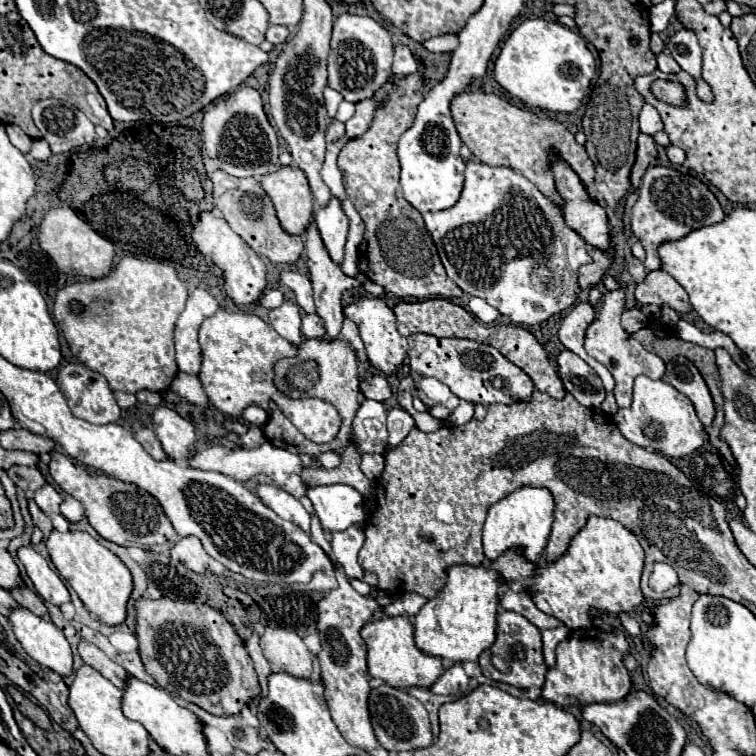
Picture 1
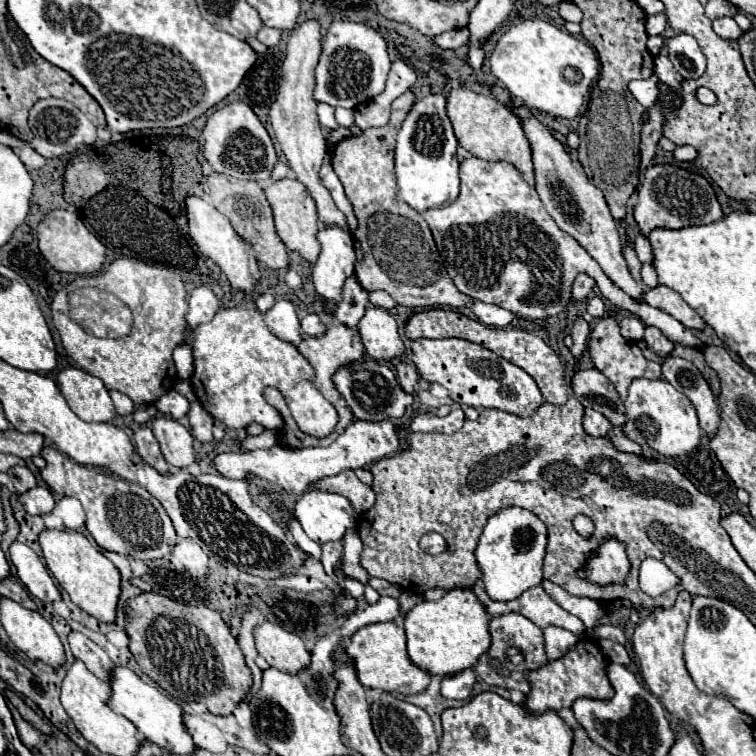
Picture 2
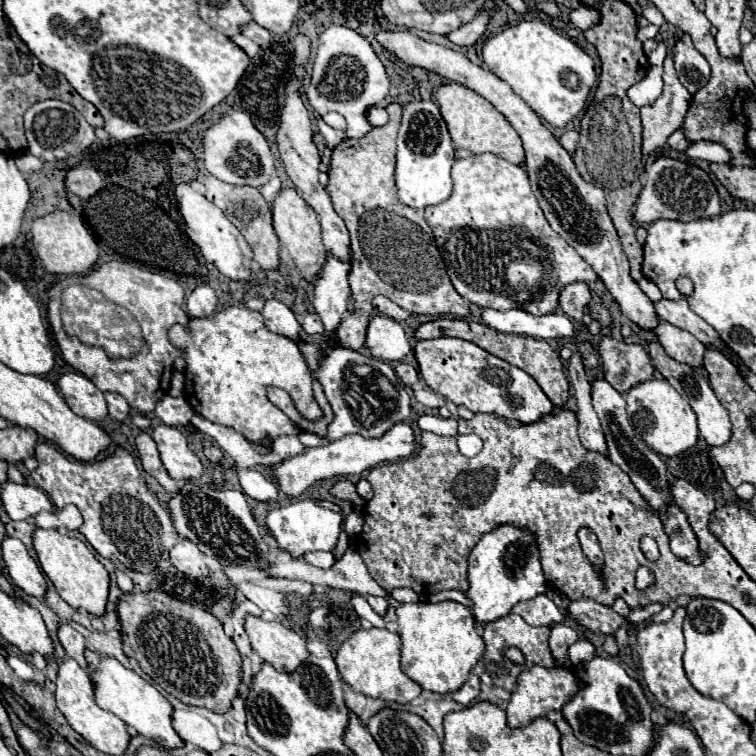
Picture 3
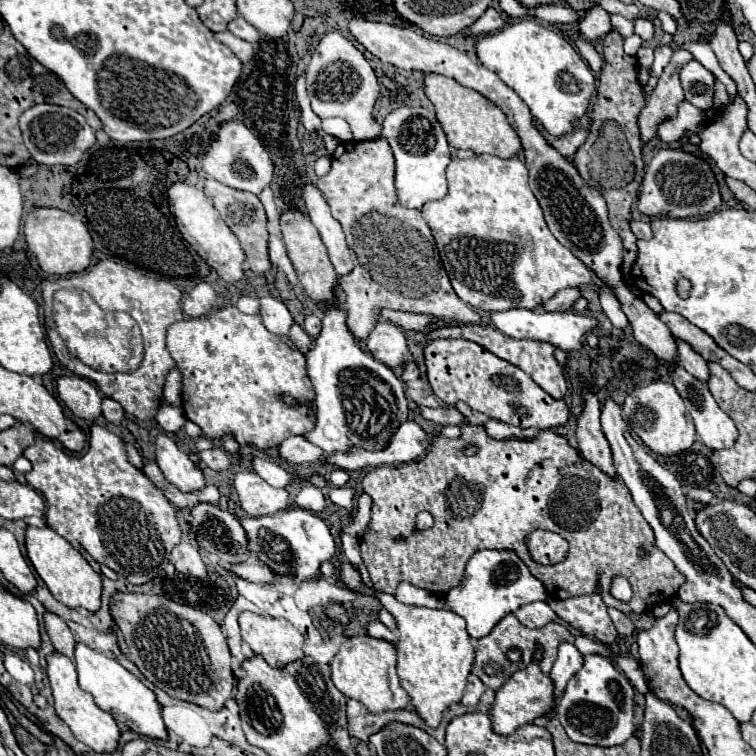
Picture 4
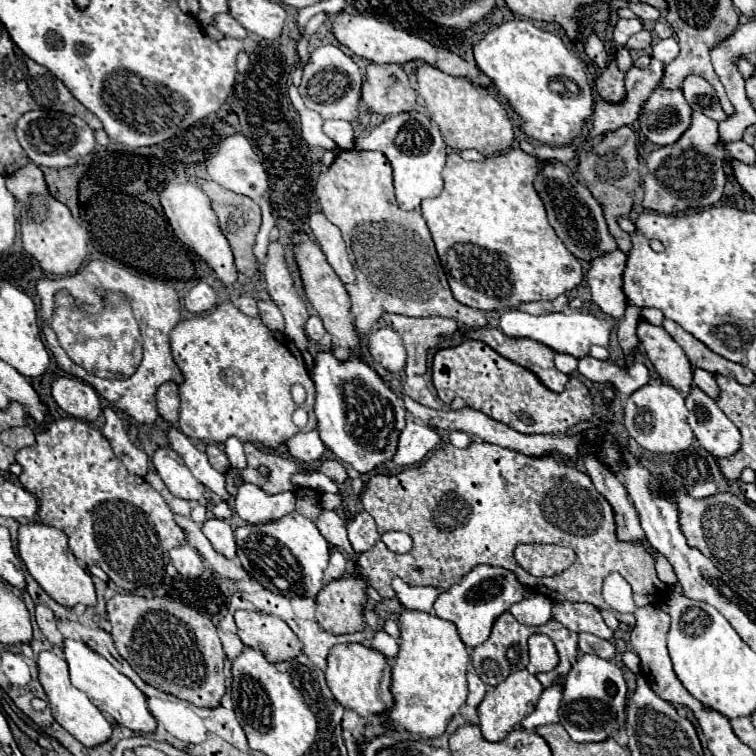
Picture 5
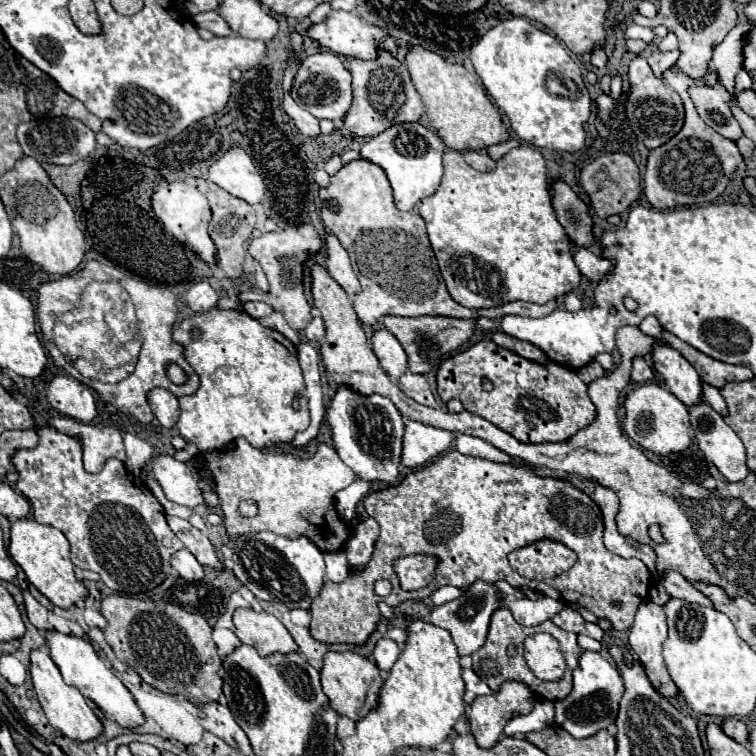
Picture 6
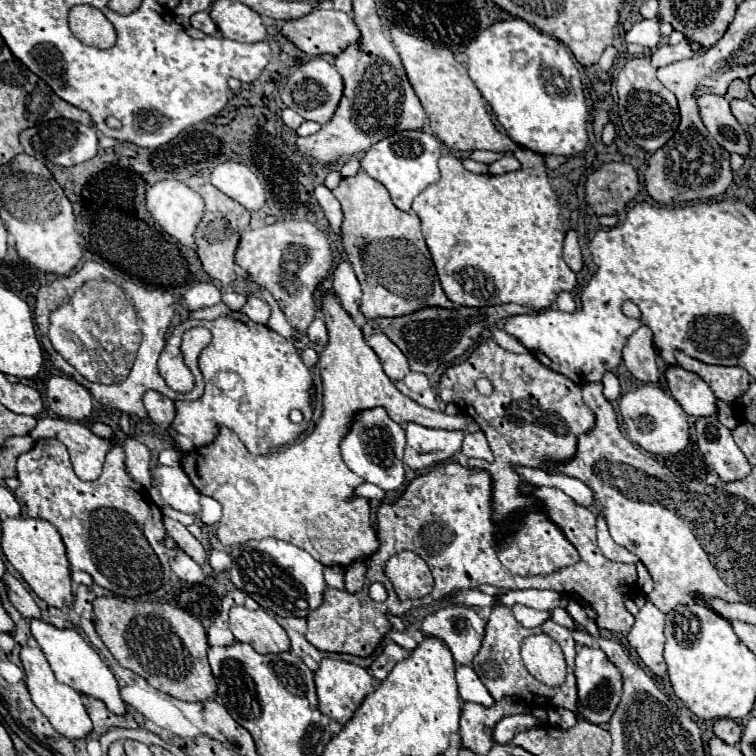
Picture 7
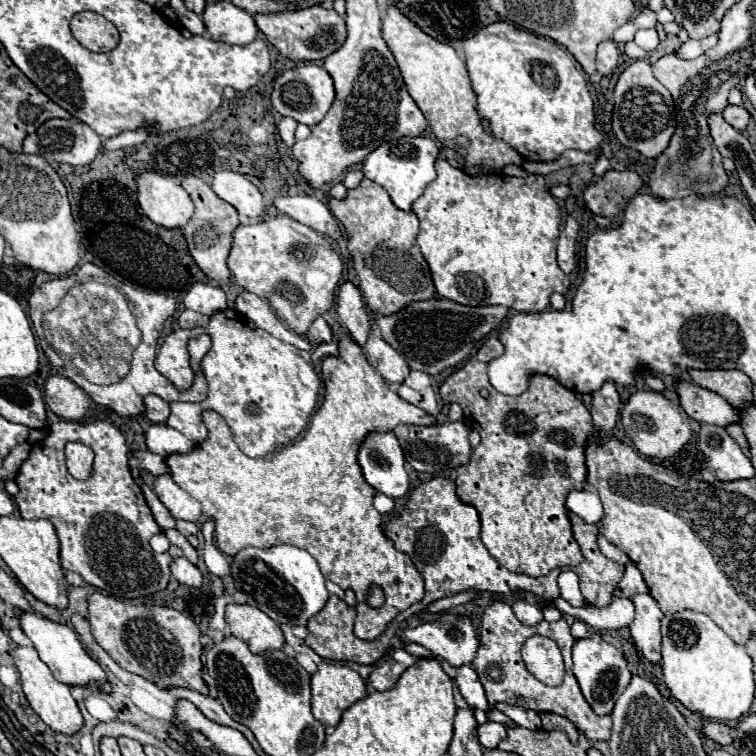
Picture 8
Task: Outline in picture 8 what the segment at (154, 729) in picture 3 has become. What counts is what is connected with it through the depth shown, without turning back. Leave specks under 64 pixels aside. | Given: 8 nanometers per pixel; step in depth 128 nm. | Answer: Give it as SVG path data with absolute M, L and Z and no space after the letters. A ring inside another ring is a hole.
M24 612L20 616L20 624L22 624L24 634L32 640L40 658L46 662L46 666L52 670L52 674L58 682L68 684L68 686L98 686L98 688L108 682L104 668L82 648L80 638L76 636L76 632L70 626L56 624L48 618L42 618L36 612Z

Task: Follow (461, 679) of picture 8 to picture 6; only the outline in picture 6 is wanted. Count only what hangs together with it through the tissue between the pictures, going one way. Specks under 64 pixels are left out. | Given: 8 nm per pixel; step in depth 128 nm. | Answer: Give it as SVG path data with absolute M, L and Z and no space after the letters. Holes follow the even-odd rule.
M464 670L462 678L464 678L464 682L466 682L466 694L464 694L464 702L466 702L466 704L472 704L474 698L480 696L480 694L490 694L490 692L492 692L490 686L488 686L486 682L482 682L482 680L474 674L474 670Z

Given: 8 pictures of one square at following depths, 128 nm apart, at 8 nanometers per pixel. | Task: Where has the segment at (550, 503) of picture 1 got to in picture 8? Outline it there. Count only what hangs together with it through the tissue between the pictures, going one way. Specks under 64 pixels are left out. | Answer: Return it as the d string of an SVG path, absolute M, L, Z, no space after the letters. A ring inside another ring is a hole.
M442 614L434 622L424 622L416 628L404 630L404 638L408 642L422 644L434 656L450 662L452 666L470 664L480 646L476 628L468 616Z

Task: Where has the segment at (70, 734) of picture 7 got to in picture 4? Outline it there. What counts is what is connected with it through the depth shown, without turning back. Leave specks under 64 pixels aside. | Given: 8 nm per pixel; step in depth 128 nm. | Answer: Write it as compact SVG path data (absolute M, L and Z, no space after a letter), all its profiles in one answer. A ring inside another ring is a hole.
M50 654L48 656L48 678L50 678L50 686L52 686L52 694L54 694L54 708L56 714L70 726L72 734L84 742L86 746L90 746L96 752L114 752L118 750L118 742L120 742L120 728L114 722L112 714L100 710L92 696L88 692L84 692L78 684L78 676L76 676L76 664L66 658L64 654Z

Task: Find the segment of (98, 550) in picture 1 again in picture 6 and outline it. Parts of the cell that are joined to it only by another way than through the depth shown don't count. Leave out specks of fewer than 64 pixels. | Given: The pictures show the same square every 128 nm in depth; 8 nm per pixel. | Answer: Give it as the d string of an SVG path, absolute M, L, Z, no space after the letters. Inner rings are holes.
M16 520L12 522L10 532L10 554L12 560L26 572L30 584L34 584L54 606L70 608L80 600L88 598L88 588L74 574L74 564L70 560L68 538L54 526L44 526L34 520Z

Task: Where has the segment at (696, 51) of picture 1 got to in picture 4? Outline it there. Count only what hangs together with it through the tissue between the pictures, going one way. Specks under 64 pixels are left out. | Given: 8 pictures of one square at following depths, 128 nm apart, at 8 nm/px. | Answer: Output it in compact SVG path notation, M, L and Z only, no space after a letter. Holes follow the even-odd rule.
M690 60L680 70L680 82L686 94L686 100L694 104L700 110L706 110L712 106L714 96L714 76L710 70L706 70L700 62Z

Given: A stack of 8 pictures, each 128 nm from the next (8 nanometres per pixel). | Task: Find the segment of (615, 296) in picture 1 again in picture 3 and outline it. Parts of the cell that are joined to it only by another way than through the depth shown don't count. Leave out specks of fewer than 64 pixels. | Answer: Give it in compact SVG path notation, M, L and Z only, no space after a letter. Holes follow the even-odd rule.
M602 336L598 352L606 382L610 382L620 394L626 394L632 386L654 376L652 360L640 344L626 344L624 340Z

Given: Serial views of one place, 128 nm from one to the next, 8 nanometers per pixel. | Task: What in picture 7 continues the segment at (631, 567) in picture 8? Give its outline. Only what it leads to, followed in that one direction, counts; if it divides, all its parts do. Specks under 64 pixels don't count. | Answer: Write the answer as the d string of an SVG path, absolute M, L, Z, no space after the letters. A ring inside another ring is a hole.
M638 562L636 566L638 566L638 586L640 586L640 590L642 590L644 594L648 594L648 592L650 592L650 574L648 574L648 570L644 568L642 562Z

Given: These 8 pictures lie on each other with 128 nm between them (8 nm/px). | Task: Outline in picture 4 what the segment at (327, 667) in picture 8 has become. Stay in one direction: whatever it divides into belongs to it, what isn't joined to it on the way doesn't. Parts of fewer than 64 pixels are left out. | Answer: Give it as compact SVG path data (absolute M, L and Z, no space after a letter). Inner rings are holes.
M368 634L350 636L330 662L330 668L334 686L348 698L360 700L370 712L400 710L410 704L410 696L400 686L400 678L396 674L396 646L388 644L388 640L376 640Z

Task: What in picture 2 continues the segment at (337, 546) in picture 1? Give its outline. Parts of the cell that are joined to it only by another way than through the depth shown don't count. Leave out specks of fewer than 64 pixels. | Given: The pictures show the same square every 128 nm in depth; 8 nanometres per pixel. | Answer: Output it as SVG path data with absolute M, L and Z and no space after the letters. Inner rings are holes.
M342 580L344 590L354 596L358 602L364 602L364 584L360 584L360 580Z

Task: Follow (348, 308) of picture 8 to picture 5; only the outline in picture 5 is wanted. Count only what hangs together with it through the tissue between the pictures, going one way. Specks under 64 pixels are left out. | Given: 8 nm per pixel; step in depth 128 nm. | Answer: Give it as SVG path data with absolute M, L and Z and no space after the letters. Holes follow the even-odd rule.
M314 212L310 216L310 228L312 228L318 244L322 246L322 252L326 254L330 266L334 268L334 272L340 276L342 282L352 284L356 280L354 266L348 258L348 250L340 236L340 230L330 220L326 220L326 216L322 212Z

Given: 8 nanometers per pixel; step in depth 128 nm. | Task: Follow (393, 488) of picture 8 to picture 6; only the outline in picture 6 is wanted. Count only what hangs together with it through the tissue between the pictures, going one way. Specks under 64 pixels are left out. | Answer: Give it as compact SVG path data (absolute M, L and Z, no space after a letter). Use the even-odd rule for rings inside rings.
M346 384L336 386L336 392L326 406L326 422L332 430L332 442L340 460L350 466L360 480L382 480L394 484L402 454L404 422L392 400L380 394L364 396Z

